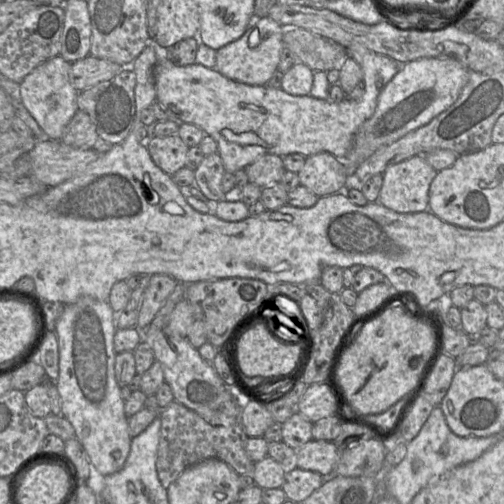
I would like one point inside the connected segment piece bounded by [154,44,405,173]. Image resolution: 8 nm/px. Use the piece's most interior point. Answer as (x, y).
(247, 121)

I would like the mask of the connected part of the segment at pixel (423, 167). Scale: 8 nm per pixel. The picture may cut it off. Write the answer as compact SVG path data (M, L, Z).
M424 155L392 165L382 174L383 184L378 202L398 213L425 211L429 187L436 173Z

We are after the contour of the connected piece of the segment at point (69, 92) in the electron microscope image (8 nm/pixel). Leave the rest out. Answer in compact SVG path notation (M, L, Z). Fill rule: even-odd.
M60 55L55 56L37 66L20 83L20 98L24 107L52 140L62 138L65 128L78 111L79 92L70 81L71 64Z

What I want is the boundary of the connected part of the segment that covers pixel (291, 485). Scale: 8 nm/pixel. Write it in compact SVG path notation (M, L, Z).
M296 467L287 469L281 489L287 500L300 503L320 488L325 480L326 478L317 472Z

